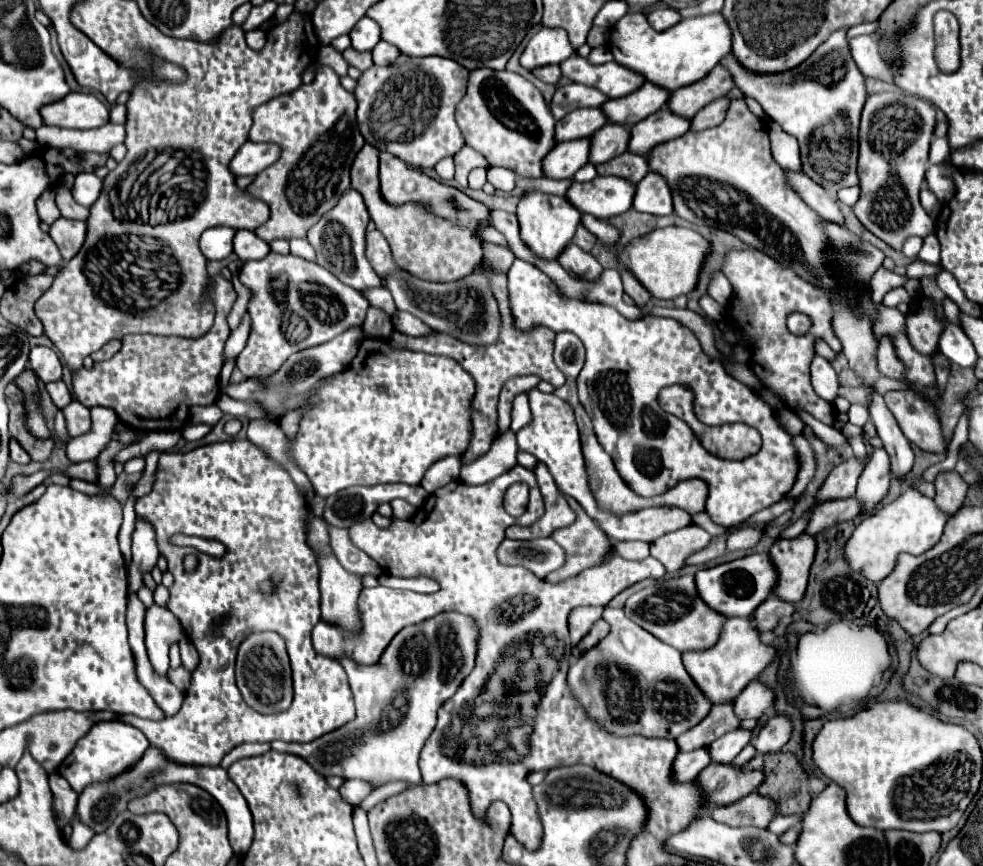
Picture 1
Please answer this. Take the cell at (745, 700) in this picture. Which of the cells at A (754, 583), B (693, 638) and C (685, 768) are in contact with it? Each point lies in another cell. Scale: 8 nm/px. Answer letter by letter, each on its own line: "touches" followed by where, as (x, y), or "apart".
A: apart
B: apart
C: apart

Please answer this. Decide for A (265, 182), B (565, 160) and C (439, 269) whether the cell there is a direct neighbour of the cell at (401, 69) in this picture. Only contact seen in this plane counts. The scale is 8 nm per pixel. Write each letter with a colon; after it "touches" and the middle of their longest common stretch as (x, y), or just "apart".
A: touches (356, 118)
B: apart
C: touches (373, 145)

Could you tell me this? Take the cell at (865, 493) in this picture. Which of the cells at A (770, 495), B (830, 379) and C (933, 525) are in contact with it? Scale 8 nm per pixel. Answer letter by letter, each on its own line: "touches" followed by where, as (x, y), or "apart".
A: apart
B: apart
C: touches (871, 511)

